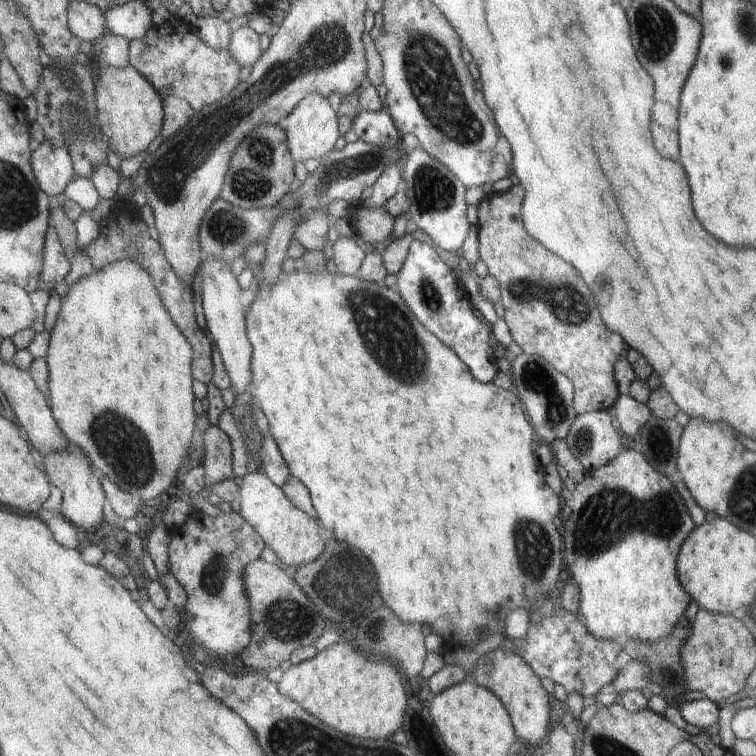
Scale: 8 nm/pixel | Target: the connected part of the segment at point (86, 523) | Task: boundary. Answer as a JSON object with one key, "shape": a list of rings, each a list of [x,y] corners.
{"shape":[[[71,442],[71,448],[64,453],[46,455],[48,481],[56,485],[65,494],[63,517],[78,529],[81,537],[92,537],[100,526],[104,516],[105,491],[101,487],[100,476],[92,468],[86,456]]]}

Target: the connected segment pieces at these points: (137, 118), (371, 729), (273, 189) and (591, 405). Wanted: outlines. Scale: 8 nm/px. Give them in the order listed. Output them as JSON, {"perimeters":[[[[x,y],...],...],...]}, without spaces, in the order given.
{"perimeters":[[[[132,65],[123,69],[94,69],[93,78],[99,126],[107,144],[124,159],[146,150],[150,142],[160,136],[162,118],[165,118],[157,89]]],[[[334,644],[318,652],[312,660],[292,666],[285,673],[277,673],[278,688],[284,696],[298,700],[302,708],[314,712],[340,732],[360,738],[388,738],[394,734],[404,718],[406,692],[400,674],[388,662],[368,662],[350,644]]],[[[259,125],[239,145],[231,160],[220,198],[243,209],[271,209],[282,202],[284,196],[299,184],[298,161],[293,160],[289,151],[286,129],[279,125]]],[[[516,182],[508,192],[490,194],[476,206],[477,216],[480,218],[477,224],[479,259],[486,264],[489,274],[499,280],[500,302],[505,310],[503,318],[513,342],[526,354],[542,356],[560,374],[572,381],[575,388],[573,405],[578,415],[592,411],[606,411],[615,406],[617,399],[620,398],[620,390],[617,388],[617,382],[614,382],[614,362],[622,356],[624,342],[618,334],[608,332],[608,328],[600,320],[596,300],[592,298],[588,286],[582,282],[580,274],[572,268],[572,264],[548,252],[544,246],[540,246],[538,241],[534,240],[533,236],[530,236],[521,213],[524,195],[524,188]]]]}

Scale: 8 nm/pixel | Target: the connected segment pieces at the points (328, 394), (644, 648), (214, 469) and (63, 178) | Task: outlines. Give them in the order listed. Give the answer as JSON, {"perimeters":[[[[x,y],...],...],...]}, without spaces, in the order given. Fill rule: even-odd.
{"perimeters":[[[[324,270],[316,274],[302,271],[280,273],[280,278],[278,278],[278,282],[276,282],[274,286],[262,286],[262,288],[260,288],[258,300],[249,307],[248,310],[250,314],[247,314],[248,320],[245,320],[246,328],[248,328],[248,340],[250,340],[250,344],[254,346],[254,368],[252,368],[252,376],[254,376],[254,386],[256,386],[256,390],[251,391],[253,395],[256,394],[256,396],[254,396],[254,402],[260,404],[260,409],[262,409],[262,412],[264,412],[266,418],[269,420],[269,431],[272,433],[274,440],[279,446],[283,459],[288,465],[290,474],[300,480],[300,482],[310,490],[310,496],[312,496],[311,501],[315,514],[320,521],[323,533],[326,534],[326,536],[332,536],[330,530],[334,530],[336,540],[346,542],[346,544],[350,544],[350,546],[362,550],[362,552],[370,558],[370,562],[372,562],[372,566],[374,566],[374,570],[376,570],[376,576],[378,576],[380,596],[384,598],[384,602],[386,602],[388,608],[394,608],[394,612],[398,612],[398,616],[402,616],[402,620],[426,624],[426,628],[428,628],[429,632],[438,634],[438,636],[442,638],[445,649],[472,648],[472,646],[476,646],[480,640],[487,638],[490,634],[496,632],[503,633],[505,630],[504,618],[506,618],[508,612],[512,612],[512,610],[516,610],[516,608],[526,608],[529,614],[531,614],[529,609],[534,605],[540,606],[546,598],[548,598],[548,594],[554,590],[554,584],[558,582],[558,576],[560,576],[560,570],[562,570],[562,560],[560,560],[560,554],[562,554],[562,540],[560,540],[560,534],[558,534],[558,530],[556,530],[556,526],[554,526],[554,520],[556,520],[556,516],[558,516],[558,512],[560,512],[562,506],[560,506],[558,494],[554,494],[554,490],[546,484],[542,468],[540,468],[540,474],[536,476],[536,458],[534,458],[532,448],[530,448],[530,446],[532,446],[532,440],[534,440],[534,430],[532,430],[532,426],[528,424],[528,420],[526,420],[526,416],[524,416],[524,410],[522,410],[520,400],[518,400],[512,392],[502,390],[502,388],[494,386],[494,384],[480,384],[480,382],[470,374],[470,370],[466,368],[466,364],[464,364],[450,348],[446,348],[434,334],[430,334],[430,332],[428,332],[428,330],[412,316],[412,312],[406,308],[406,304],[402,302],[402,298],[400,298],[396,292],[395,288],[388,288],[384,284],[381,285],[370,281],[364,281],[357,276],[343,275],[340,272],[331,273]],[[390,322],[392,322],[390,334],[380,334],[380,332],[384,332],[382,328],[388,328]],[[436,600],[446,600],[444,604],[448,604],[448,608],[452,608],[452,612],[446,612],[446,614],[444,614],[444,610],[438,610],[438,612],[430,610],[430,608],[434,608]],[[460,600],[464,600],[464,602],[462,602],[462,604],[464,604],[464,610],[462,610],[462,612],[468,614],[468,616],[466,616],[466,618],[451,618],[451,616],[460,616],[460,608],[462,608],[462,606],[460,606]],[[476,602],[480,602],[480,606],[482,606],[482,610],[484,610],[482,616],[476,614]]],[[[682,619],[678,622],[673,634],[669,638],[666,638],[657,648],[648,645],[647,642],[640,642],[640,640],[624,641],[625,646],[623,649],[632,660],[638,661],[650,671],[648,682],[650,684],[658,684],[662,688],[661,696],[670,703],[682,701],[684,694],[690,691],[687,687],[687,680],[685,679],[684,666],[682,666],[683,657],[681,651],[685,643],[689,640],[692,630],[692,622],[688,619]]],[[[210,425],[202,437],[205,446],[202,460],[206,486],[234,479],[233,448],[229,436],[220,427]]],[[[48,140],[34,153],[33,167],[45,191],[54,198],[64,194],[68,184],[78,178],[70,150]]]]}

